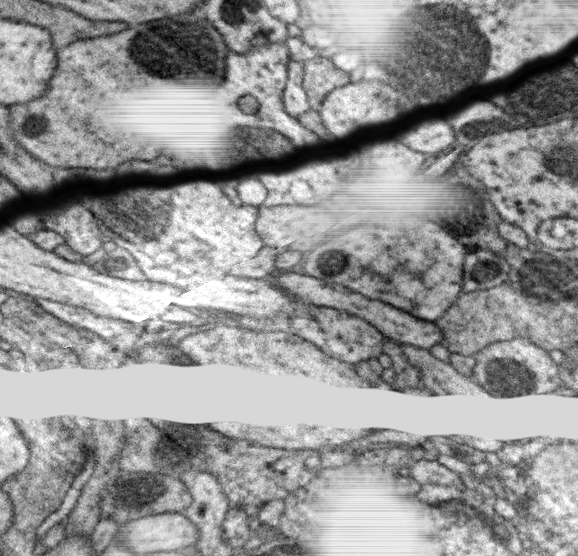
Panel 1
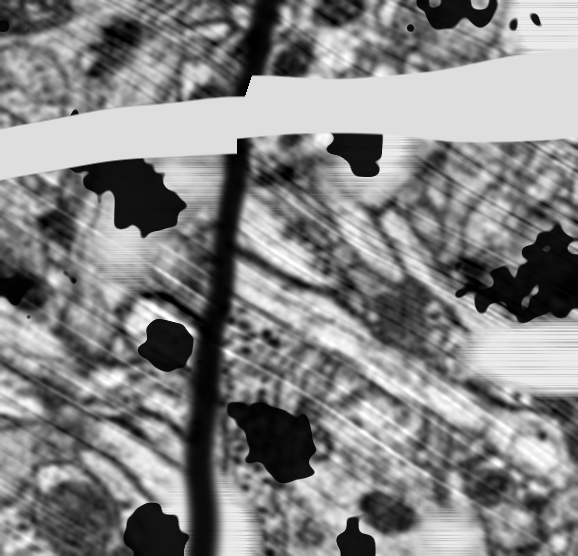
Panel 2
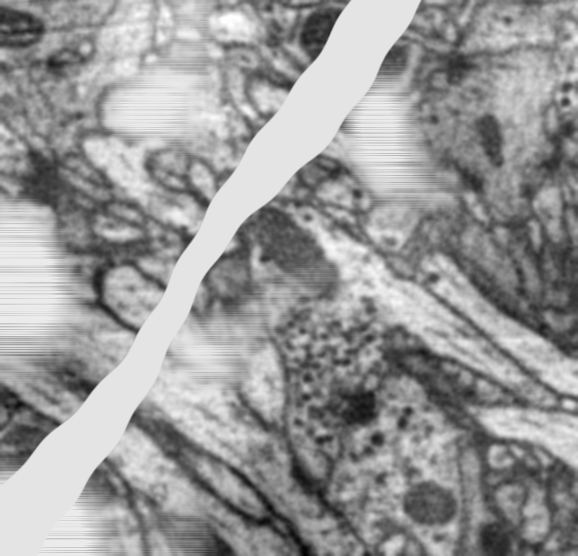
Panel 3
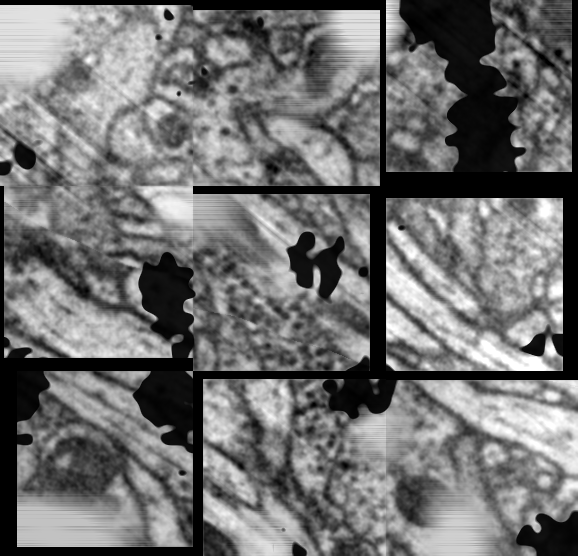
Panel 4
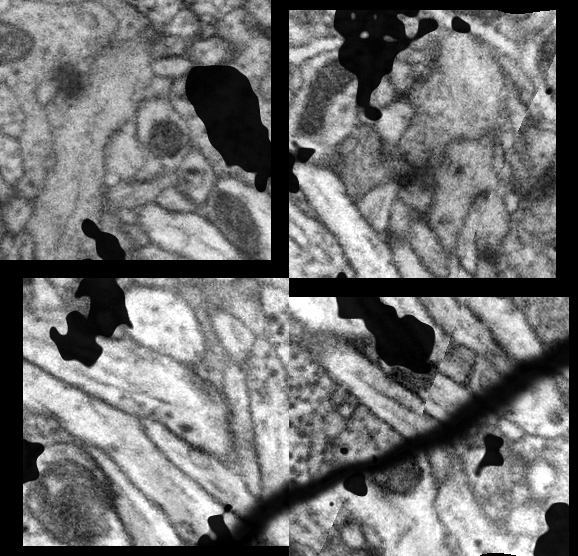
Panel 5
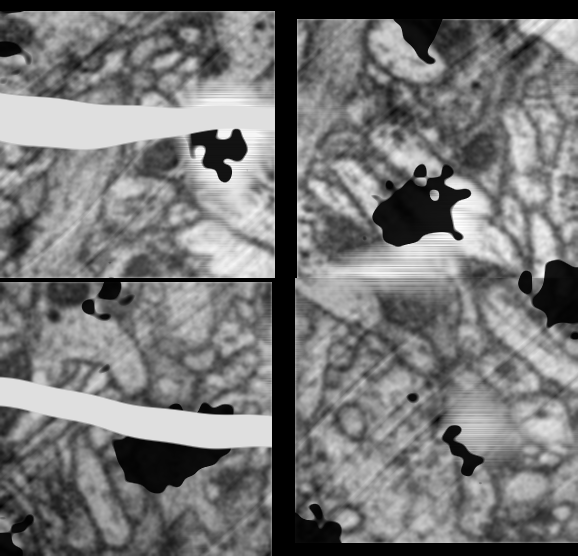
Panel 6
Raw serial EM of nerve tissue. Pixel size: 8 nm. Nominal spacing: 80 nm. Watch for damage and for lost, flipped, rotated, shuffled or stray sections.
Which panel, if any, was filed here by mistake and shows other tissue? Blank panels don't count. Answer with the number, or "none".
1

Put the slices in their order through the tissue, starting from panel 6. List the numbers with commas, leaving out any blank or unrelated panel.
6, 2, 5, 4, 3

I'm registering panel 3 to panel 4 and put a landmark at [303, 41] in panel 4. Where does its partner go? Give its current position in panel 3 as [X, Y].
[300, 18]

